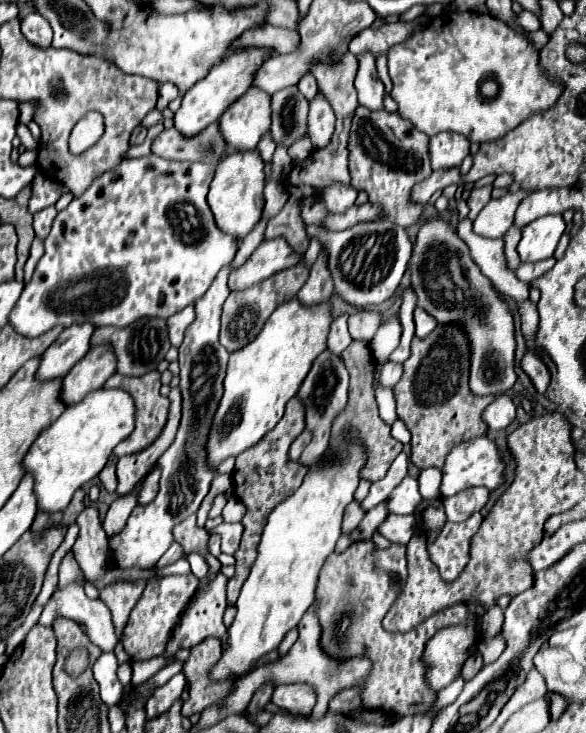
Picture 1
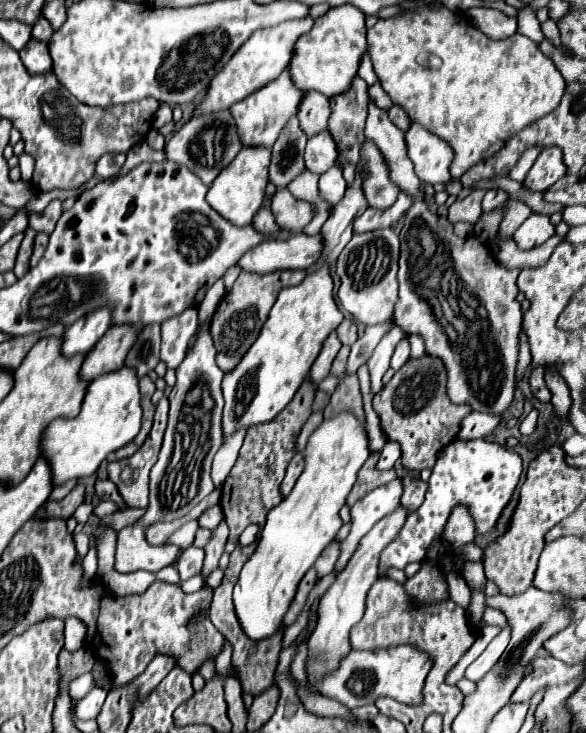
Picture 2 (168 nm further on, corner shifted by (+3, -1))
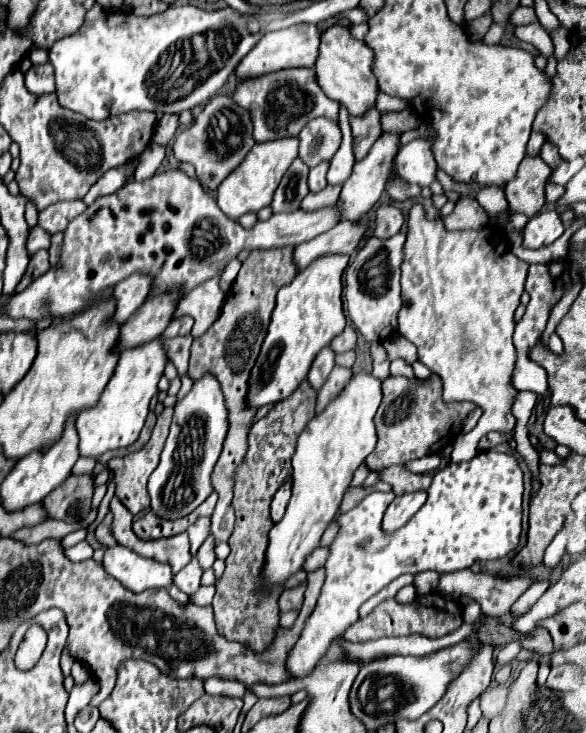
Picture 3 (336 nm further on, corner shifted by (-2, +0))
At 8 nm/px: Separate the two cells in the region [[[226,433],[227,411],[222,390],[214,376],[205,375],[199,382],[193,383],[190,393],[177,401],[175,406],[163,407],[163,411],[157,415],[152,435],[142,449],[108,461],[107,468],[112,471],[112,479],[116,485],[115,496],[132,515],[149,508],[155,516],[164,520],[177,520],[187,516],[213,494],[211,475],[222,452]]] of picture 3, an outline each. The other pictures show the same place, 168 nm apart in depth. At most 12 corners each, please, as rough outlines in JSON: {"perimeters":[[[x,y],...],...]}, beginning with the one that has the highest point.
{"perimeters":[[[201,377],[173,406],[147,482],[164,520],[197,510],[227,433],[218,380]],[[163,407],[146,445],[112,458],[115,496],[137,515],[150,507],[158,467],[173,407]]]}

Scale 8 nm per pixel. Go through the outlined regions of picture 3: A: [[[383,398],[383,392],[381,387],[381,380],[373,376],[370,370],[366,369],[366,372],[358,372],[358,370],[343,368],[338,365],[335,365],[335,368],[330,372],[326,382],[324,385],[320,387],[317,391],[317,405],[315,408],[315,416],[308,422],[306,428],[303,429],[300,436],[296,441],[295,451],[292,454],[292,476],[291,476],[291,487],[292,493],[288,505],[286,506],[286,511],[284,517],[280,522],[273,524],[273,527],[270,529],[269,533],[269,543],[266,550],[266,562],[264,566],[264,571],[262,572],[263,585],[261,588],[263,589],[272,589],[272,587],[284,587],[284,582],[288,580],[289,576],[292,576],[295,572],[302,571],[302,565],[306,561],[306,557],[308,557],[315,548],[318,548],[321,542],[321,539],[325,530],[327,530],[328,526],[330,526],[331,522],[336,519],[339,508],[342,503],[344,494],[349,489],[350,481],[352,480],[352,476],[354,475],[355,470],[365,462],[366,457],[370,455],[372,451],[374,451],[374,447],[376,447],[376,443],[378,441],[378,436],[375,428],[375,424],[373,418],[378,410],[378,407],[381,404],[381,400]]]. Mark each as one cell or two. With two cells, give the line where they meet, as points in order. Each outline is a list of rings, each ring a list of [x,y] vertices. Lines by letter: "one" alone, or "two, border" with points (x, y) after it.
A: two, border (354, 370), (337, 394), (316, 413)

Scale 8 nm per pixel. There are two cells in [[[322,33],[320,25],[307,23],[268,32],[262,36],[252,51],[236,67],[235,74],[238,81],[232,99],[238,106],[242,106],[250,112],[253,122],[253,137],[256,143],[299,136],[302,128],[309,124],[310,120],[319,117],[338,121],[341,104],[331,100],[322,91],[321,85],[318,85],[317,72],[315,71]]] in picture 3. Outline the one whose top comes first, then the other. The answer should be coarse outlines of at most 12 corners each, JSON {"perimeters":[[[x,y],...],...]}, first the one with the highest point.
{"perimeters":[[[320,25],[266,33],[235,70],[242,80],[315,67]],[[315,67],[237,79],[256,143],[299,136],[340,103]]]}

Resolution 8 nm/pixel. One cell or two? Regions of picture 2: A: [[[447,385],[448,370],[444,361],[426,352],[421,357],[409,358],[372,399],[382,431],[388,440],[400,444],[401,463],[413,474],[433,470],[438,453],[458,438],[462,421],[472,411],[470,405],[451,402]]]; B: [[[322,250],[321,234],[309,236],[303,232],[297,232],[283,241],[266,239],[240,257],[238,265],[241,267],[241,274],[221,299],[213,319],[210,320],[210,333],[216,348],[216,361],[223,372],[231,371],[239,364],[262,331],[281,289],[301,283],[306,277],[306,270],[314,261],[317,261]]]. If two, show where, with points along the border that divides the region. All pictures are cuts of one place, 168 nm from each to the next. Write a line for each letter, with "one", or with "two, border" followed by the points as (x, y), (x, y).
A: one
B: two, border (305, 270), (282, 269), (264, 274), (241, 272)

